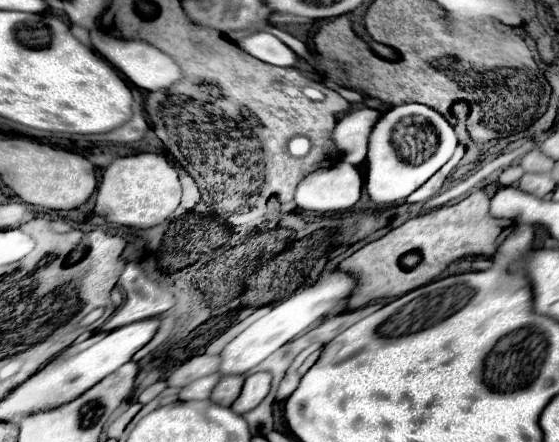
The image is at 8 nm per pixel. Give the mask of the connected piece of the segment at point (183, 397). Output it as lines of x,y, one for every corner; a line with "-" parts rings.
219,373
209,375
209,377
201,377
189,385
185,385
179,391
179,401
191,401
191,399
207,399
209,397
209,389
213,387
213,383
217,383
217,377
221,377

